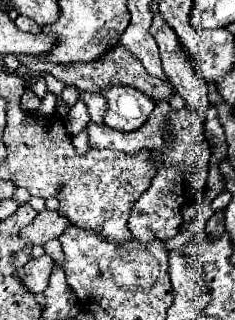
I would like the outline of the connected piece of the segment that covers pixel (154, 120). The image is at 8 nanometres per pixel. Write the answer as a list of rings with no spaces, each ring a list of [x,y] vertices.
[[[158,101],[148,121],[136,131],[122,133],[122,131],[108,129],[106,125],[98,125],[90,121],[86,125],[86,133],[88,133],[88,143],[92,149],[114,149],[114,151],[124,151],[130,155],[146,149],[154,155],[154,159],[158,161],[156,175],[148,191],[144,191],[142,197],[136,201],[128,219],[128,229],[132,237],[140,243],[176,237],[180,229],[180,219],[182,219],[182,207],[186,205],[184,201],[188,203],[200,201],[206,191],[210,143],[206,141],[206,135],[204,135],[202,117],[190,107],[174,111],[168,101]]]

